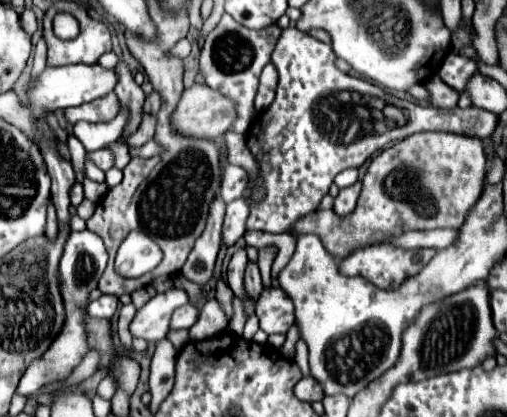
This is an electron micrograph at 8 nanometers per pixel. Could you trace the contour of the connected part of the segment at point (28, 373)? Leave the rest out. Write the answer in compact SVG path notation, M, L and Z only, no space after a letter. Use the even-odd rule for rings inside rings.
M89 229L85 231L73 231L65 243L61 261L59 261L59 291L65 305L65 323L49 349L39 355L23 373L17 393L29 395L37 393L37 389L43 389L51 383L63 383L69 379L69 375L77 369L77 365L83 361L83 357L89 353L87 343L87 327L85 327L85 309L89 305L89 295L93 289L97 289L97 281L103 275L107 265L107 251L103 245L103 239Z

